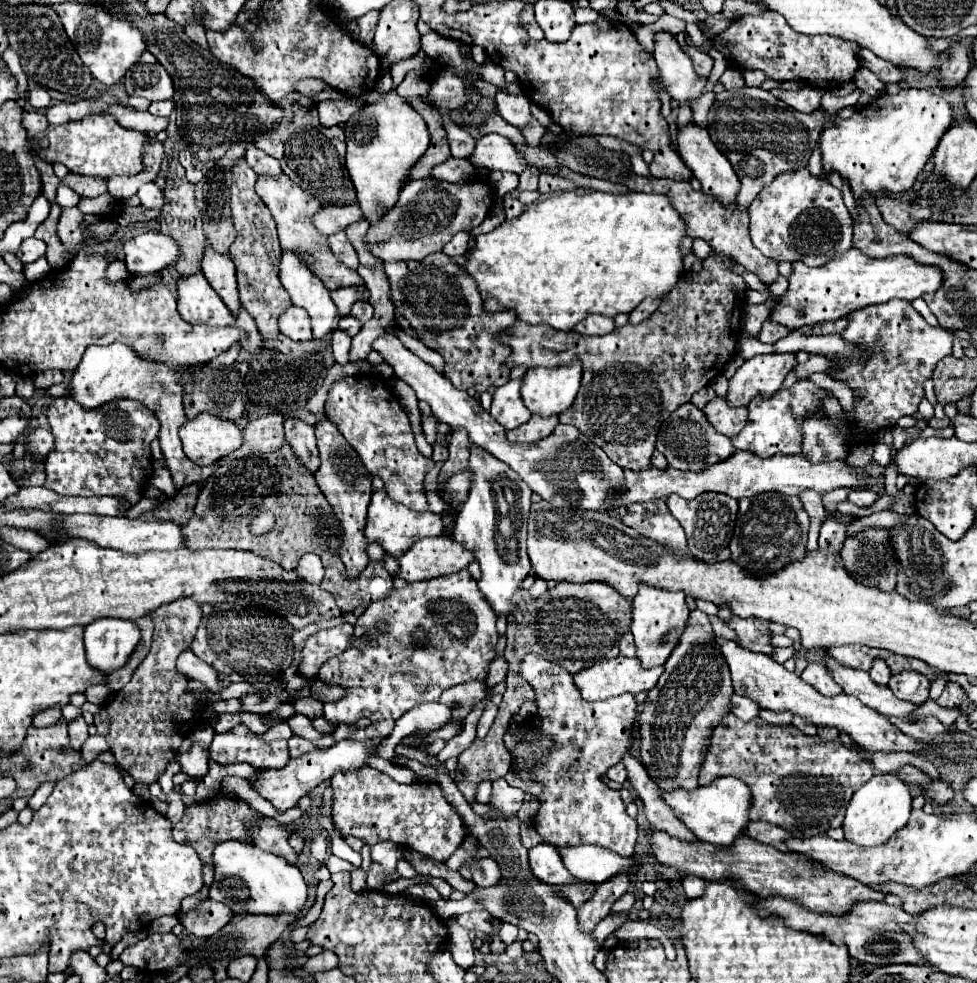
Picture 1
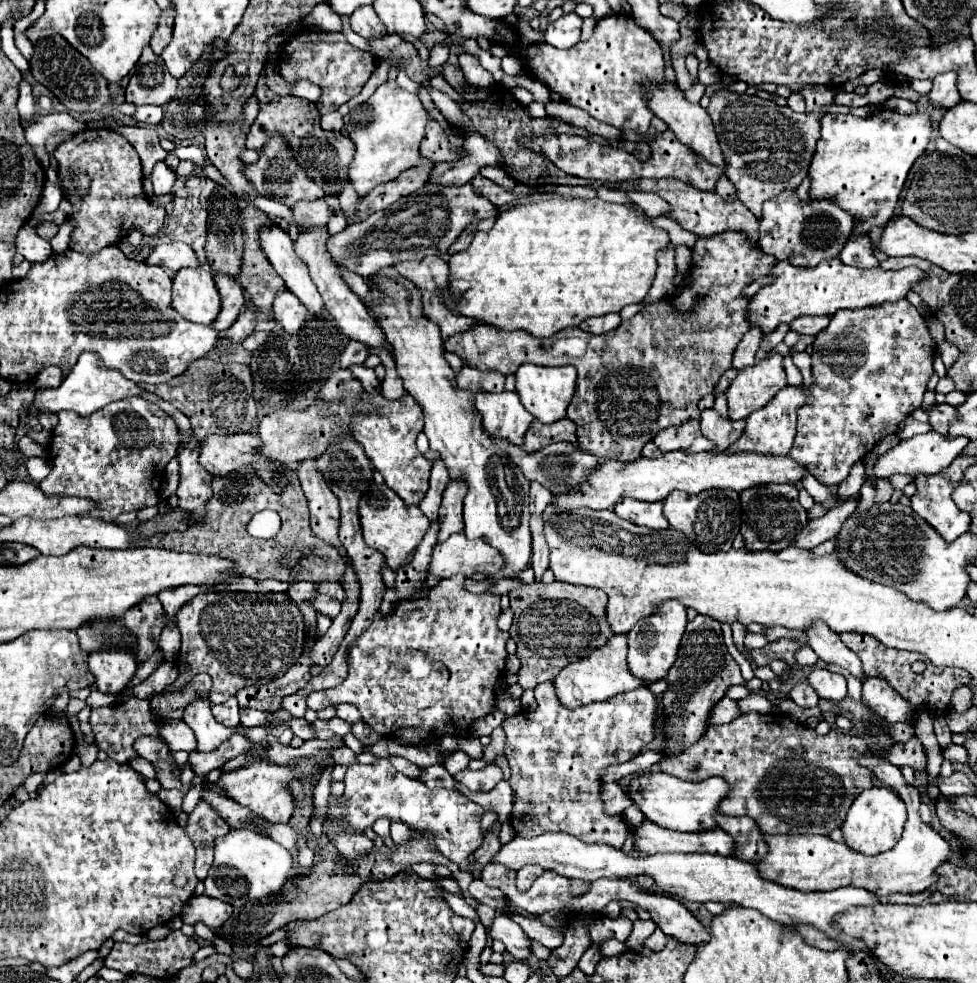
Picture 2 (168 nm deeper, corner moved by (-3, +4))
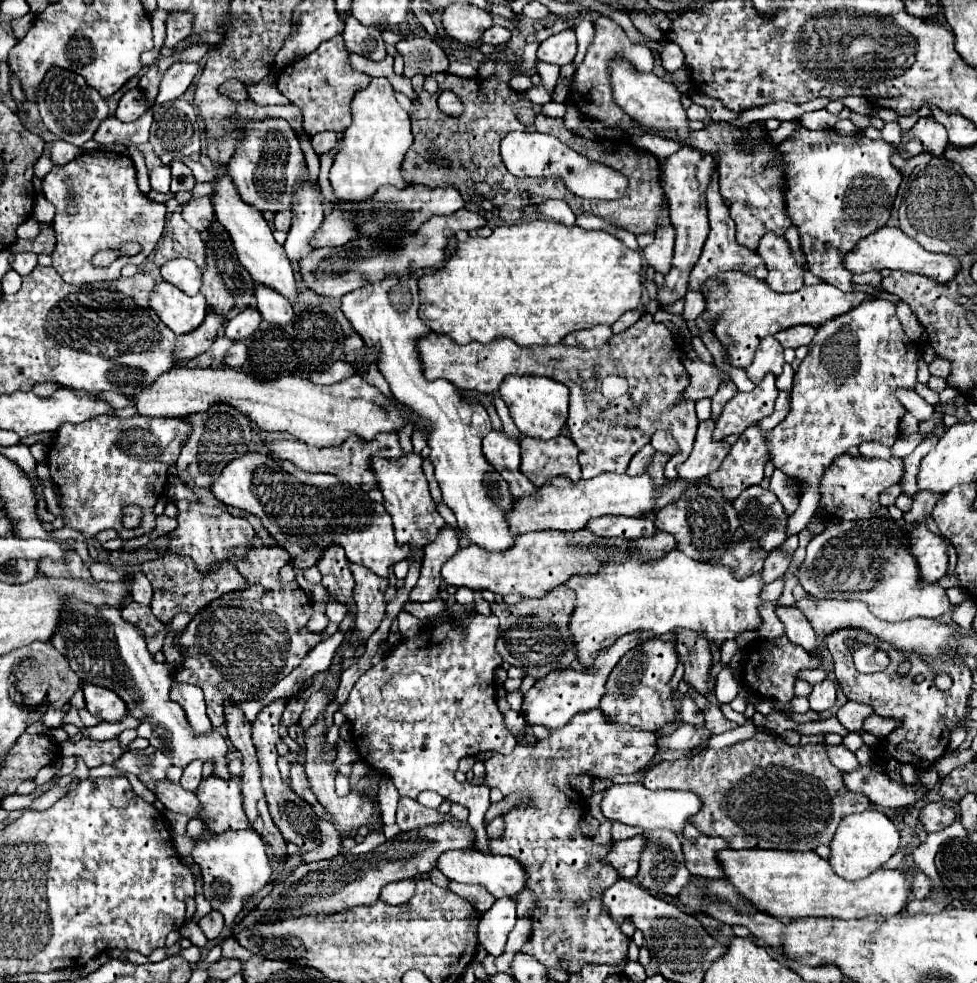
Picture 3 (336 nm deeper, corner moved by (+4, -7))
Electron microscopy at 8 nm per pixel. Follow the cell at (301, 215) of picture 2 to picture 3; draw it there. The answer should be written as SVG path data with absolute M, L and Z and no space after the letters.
M278 211L276 217L274 217L274 229L276 231L288 231L290 229L290 219L292 219L290 211Z

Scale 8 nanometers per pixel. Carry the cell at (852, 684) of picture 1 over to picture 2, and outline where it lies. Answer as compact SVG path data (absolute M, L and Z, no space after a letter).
M825 624L821 626L813 626L813 630L809 630L807 634L807 642L809 646L815 650L815 654L827 662L827 664L835 664L841 666L845 672L849 672L853 678L857 680L865 680L865 672L861 668L861 660L857 658L857 654L853 654L839 638L837 632L829 630Z

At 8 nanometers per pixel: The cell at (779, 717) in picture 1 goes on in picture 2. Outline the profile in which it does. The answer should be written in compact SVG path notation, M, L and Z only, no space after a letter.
M751 694L747 698L741 698L741 712L761 712L761 714L769 714L775 704L771 704L765 696L761 694Z

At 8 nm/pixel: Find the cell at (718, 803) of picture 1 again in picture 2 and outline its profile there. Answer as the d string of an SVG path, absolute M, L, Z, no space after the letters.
M651 772L631 782L629 796L635 800L637 808L645 814L645 818L653 820L655 824L679 832L705 832L717 828L715 814L719 812L721 800L729 796L729 784L719 776L703 782L687 782L665 772Z

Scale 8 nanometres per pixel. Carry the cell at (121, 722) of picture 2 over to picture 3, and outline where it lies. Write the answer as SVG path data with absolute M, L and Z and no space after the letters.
M88 737L80 739L78 743L72 739L66 739L64 743L60 743L60 751L64 757L82 757L84 763L88 767L98 767L98 765L112 765L120 755L122 755L122 747L118 743L118 739L112 741L92 741Z

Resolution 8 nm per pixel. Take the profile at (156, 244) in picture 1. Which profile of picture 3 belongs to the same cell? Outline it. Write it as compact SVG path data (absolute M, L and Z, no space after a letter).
M174 259L162 267L162 277L182 289L186 295L196 295L202 285L202 271L190 259Z

